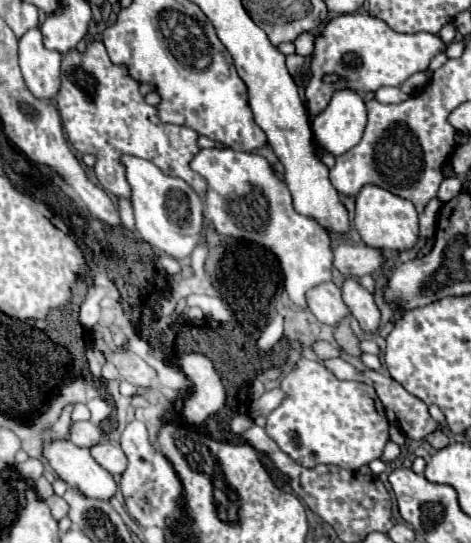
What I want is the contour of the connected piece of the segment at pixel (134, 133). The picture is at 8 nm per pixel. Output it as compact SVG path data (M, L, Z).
M92 41L84 53L78 53L76 49L66 53L62 57L62 89L58 93L56 105L58 105L58 113L62 117L62 125L68 135L68 141L74 145L76 151L90 153L96 157L96 163L94 163L96 179L104 191L108 191L116 197L124 197L130 201L130 185L126 183L126 169L122 167L120 159L122 159L122 155L134 155L134 157L152 161L166 175L184 179L204 199L206 181L190 169L190 161L200 151L198 133L194 129L188 129L182 125L162 123L158 119L158 109L144 101L144 95L138 91L138 87L140 87L140 83L130 77L126 65L116 65L110 61L102 41Z

